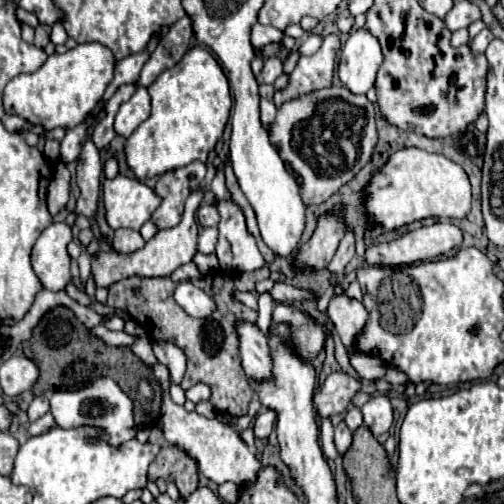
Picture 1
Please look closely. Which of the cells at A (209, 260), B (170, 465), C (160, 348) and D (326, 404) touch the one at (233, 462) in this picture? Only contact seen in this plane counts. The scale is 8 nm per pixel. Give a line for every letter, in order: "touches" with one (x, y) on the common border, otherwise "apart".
A: apart
B: touches (184, 455)
C: touches (167, 369)
D: apart

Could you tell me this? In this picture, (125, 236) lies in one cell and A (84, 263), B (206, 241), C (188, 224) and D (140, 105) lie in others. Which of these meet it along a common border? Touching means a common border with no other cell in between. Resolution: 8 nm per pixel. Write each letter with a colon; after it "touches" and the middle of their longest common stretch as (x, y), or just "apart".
A: apart
B: apart
C: touches (131, 252)
D: apart

